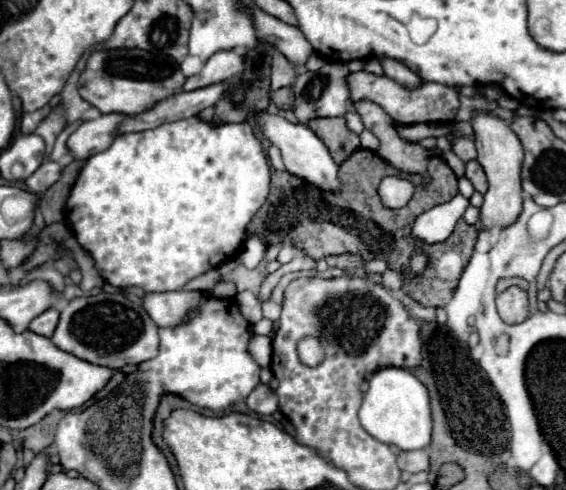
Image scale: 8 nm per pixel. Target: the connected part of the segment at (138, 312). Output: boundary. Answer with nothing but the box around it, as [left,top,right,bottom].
[52,294,158,370]

